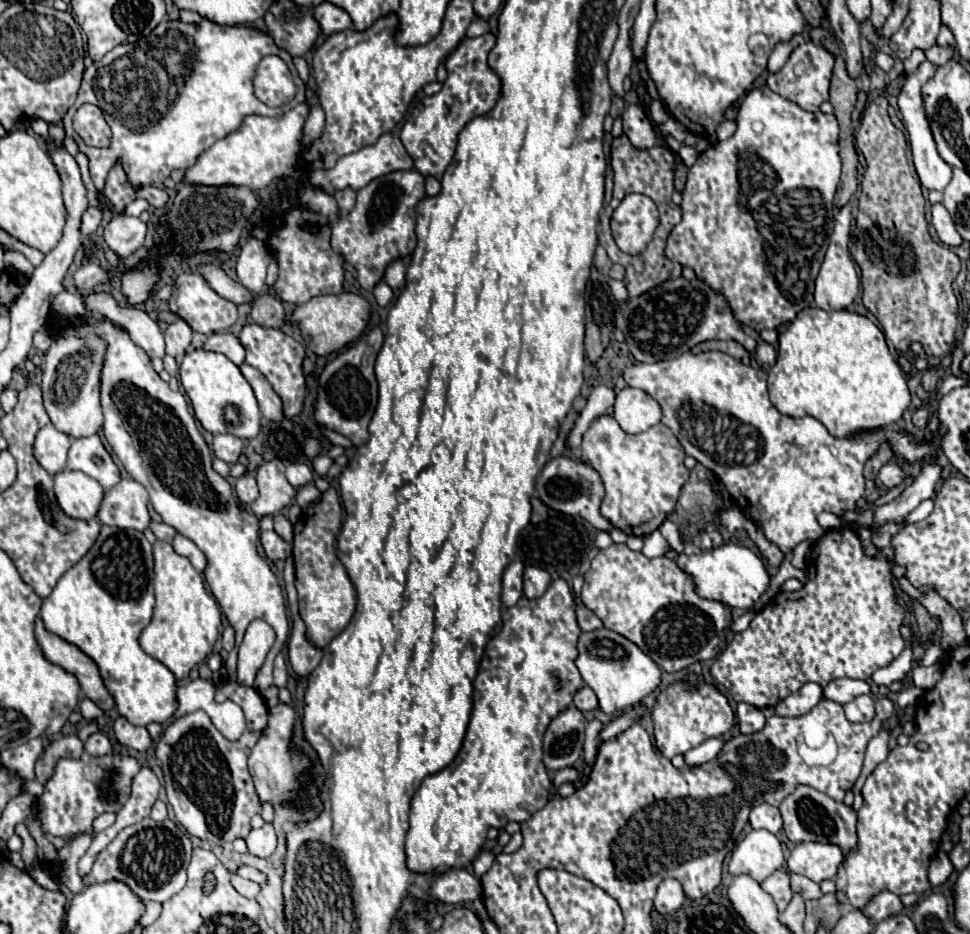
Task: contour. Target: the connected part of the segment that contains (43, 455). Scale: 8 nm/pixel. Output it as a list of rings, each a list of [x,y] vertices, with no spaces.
[[[52,424],[44,426],[36,434],[34,456],[48,474],[58,474],[66,468],[66,454],[70,448],[70,436],[56,430]]]

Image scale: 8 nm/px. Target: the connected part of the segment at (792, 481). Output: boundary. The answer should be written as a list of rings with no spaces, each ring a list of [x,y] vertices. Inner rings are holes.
[[[686,352],[680,358],[674,360],[662,360],[656,364],[634,364],[624,370],[624,380],[632,388],[640,388],[646,394],[650,394],[662,410],[662,424],[668,426],[682,448],[686,450],[686,456],[692,456],[702,466],[710,468],[726,486],[726,490],[732,494],[732,498],[738,502],[738,506],[756,518],[756,504],[758,504],[758,522],[768,542],[776,544],[784,554],[792,552],[802,540],[820,538],[820,524],[816,516],[824,510],[828,512],[844,512],[854,510],[856,500],[864,494],[864,464],[868,458],[876,454],[876,450],[886,442],[890,444],[896,458],[914,464],[928,458],[936,458],[936,446],[938,446],[938,430],[932,432],[932,438],[918,440],[908,430],[892,430],[892,428],[876,428],[876,430],[860,430],[854,436],[846,438],[834,438],[822,422],[818,422],[812,416],[804,418],[790,418],[780,414],[774,404],[768,398],[766,390],[766,378],[768,374],[758,366],[744,366],[742,362],[736,362],[736,358],[724,354],[724,352],[704,352],[704,354],[692,354]],[[684,402],[690,402],[694,408],[698,402],[710,406],[708,412],[692,412],[688,416],[688,422],[682,422],[678,418],[678,410]],[[758,464],[764,468],[758,470]]]

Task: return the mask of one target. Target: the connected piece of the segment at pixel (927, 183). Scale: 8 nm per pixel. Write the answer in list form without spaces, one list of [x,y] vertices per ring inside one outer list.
[[[924,60],[916,72],[912,72],[900,94],[898,94],[898,108],[900,108],[900,114],[902,114],[902,122],[904,122],[904,128],[908,130],[908,140],[910,140],[910,150],[912,150],[912,160],[914,160],[914,166],[916,166],[916,172],[920,176],[920,182],[924,188],[928,190],[944,190],[946,184],[950,182],[952,178],[952,168],[940,158],[940,154],[936,152],[936,144],[934,144],[934,138],[932,138],[932,132],[930,132],[930,124],[928,124],[928,118],[926,118],[926,112],[924,112],[924,102],[922,102],[922,84],[926,80],[932,78],[932,74],[936,72],[936,66],[928,60]]]

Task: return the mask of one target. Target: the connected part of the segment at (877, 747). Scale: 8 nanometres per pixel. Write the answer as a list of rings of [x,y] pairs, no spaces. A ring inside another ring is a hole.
[[[880,732],[878,736],[874,736],[870,742],[868,742],[867,749],[864,757],[864,768],[856,780],[856,786],[853,786],[852,792],[857,795],[861,793],[864,786],[864,782],[868,777],[868,774],[872,772],[872,768],[876,766],[876,762],[883,762],[888,757],[888,732]]]

